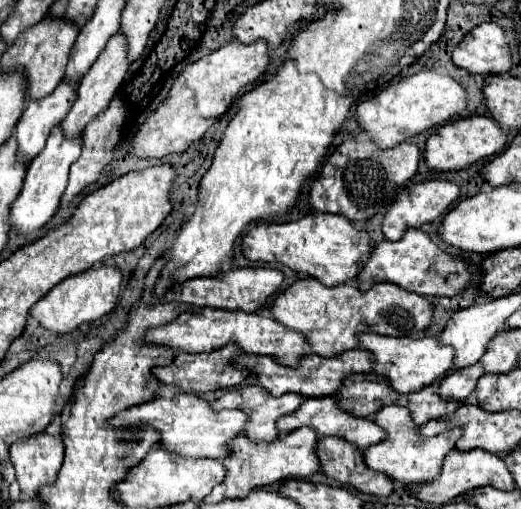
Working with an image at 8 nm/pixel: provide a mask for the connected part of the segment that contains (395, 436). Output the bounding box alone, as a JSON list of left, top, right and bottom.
[365,404,463,486]

